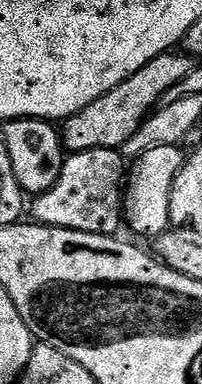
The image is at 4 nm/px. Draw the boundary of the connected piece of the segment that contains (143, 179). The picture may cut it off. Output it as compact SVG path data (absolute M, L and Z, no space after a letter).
M177 145L170 147L154 147L136 157L129 166L124 192L124 220L125 226L142 236L155 239L171 228L169 219L170 195L174 179L180 172L186 160L185 153Z

